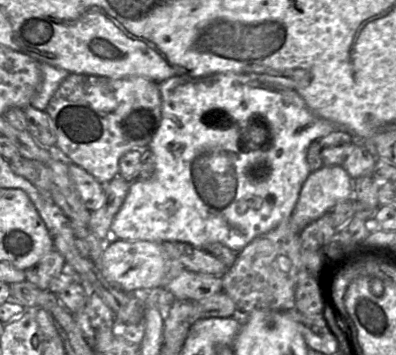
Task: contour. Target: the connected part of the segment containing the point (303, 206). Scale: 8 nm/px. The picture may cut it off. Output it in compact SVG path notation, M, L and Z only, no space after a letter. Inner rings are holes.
M323 166L311 172L290 216L291 229L300 234L307 225L330 213L338 203L352 198L353 179L342 166Z

